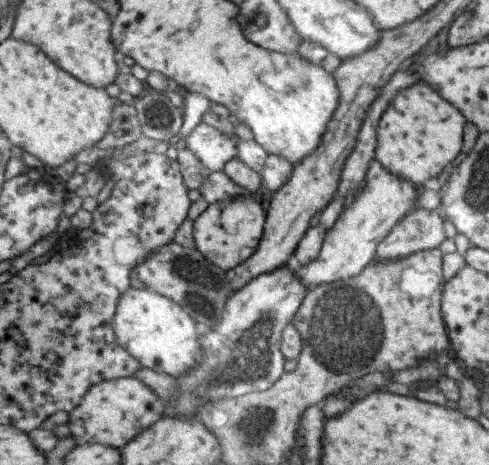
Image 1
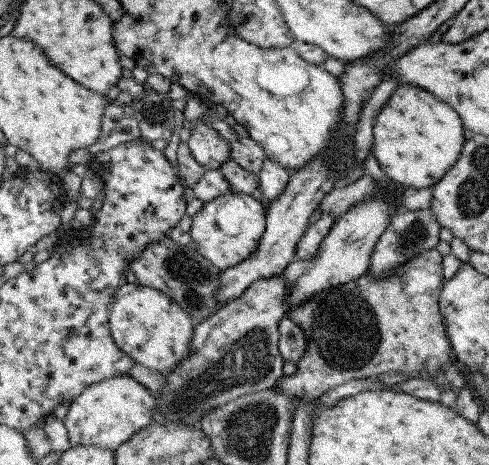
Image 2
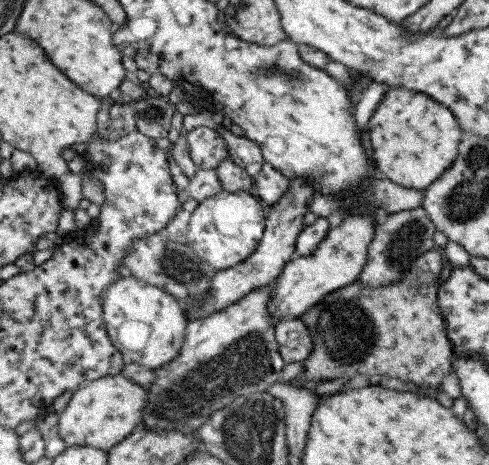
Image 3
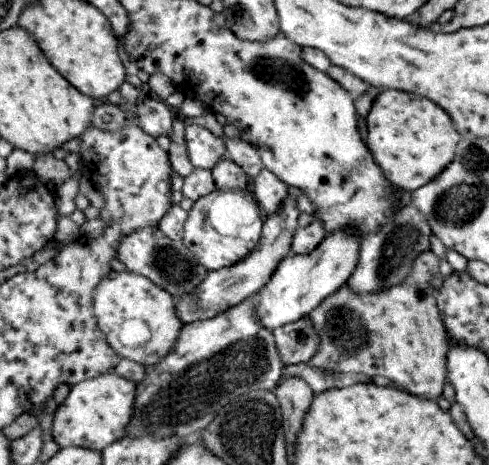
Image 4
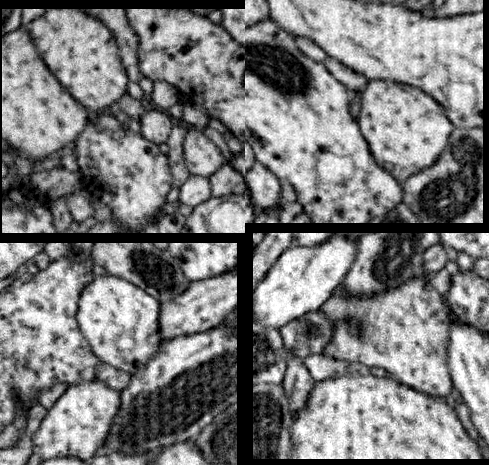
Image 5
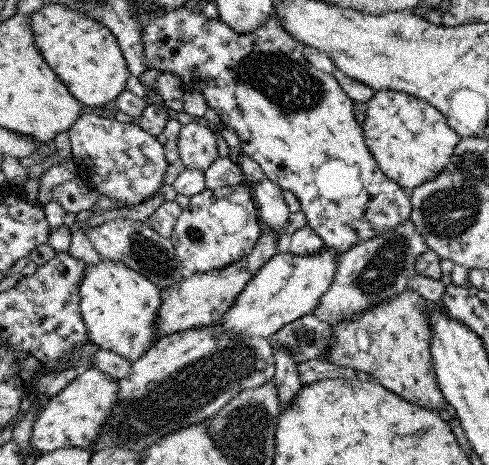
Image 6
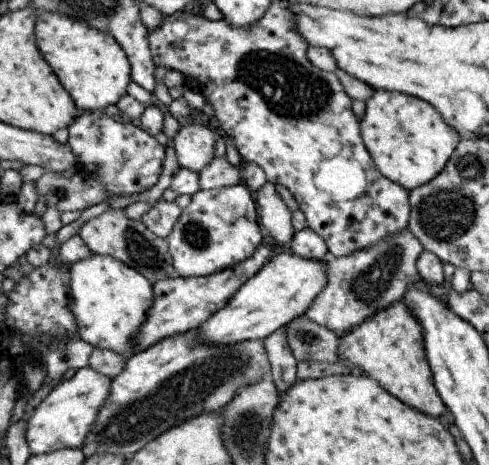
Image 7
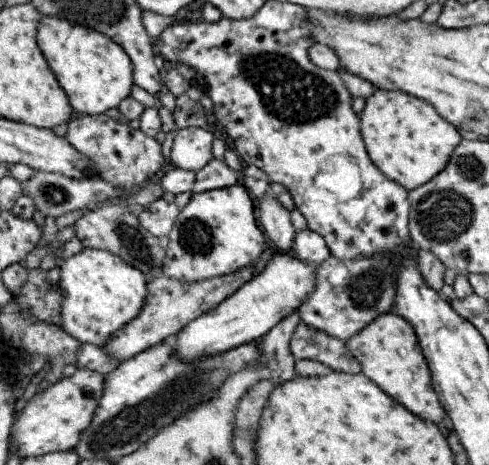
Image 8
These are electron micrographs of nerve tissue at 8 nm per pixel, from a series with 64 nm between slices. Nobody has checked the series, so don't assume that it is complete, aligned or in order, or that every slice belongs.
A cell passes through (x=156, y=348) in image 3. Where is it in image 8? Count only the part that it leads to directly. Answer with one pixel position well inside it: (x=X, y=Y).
(x=102, y=292)

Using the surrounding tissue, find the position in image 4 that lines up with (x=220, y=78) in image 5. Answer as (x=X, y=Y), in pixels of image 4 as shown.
(x=218, y=70)

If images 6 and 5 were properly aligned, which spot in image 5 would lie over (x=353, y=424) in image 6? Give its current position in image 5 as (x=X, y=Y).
(x=361, y=417)

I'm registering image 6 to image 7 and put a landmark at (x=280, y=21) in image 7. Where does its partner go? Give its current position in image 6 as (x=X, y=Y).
(x=280, y=21)

